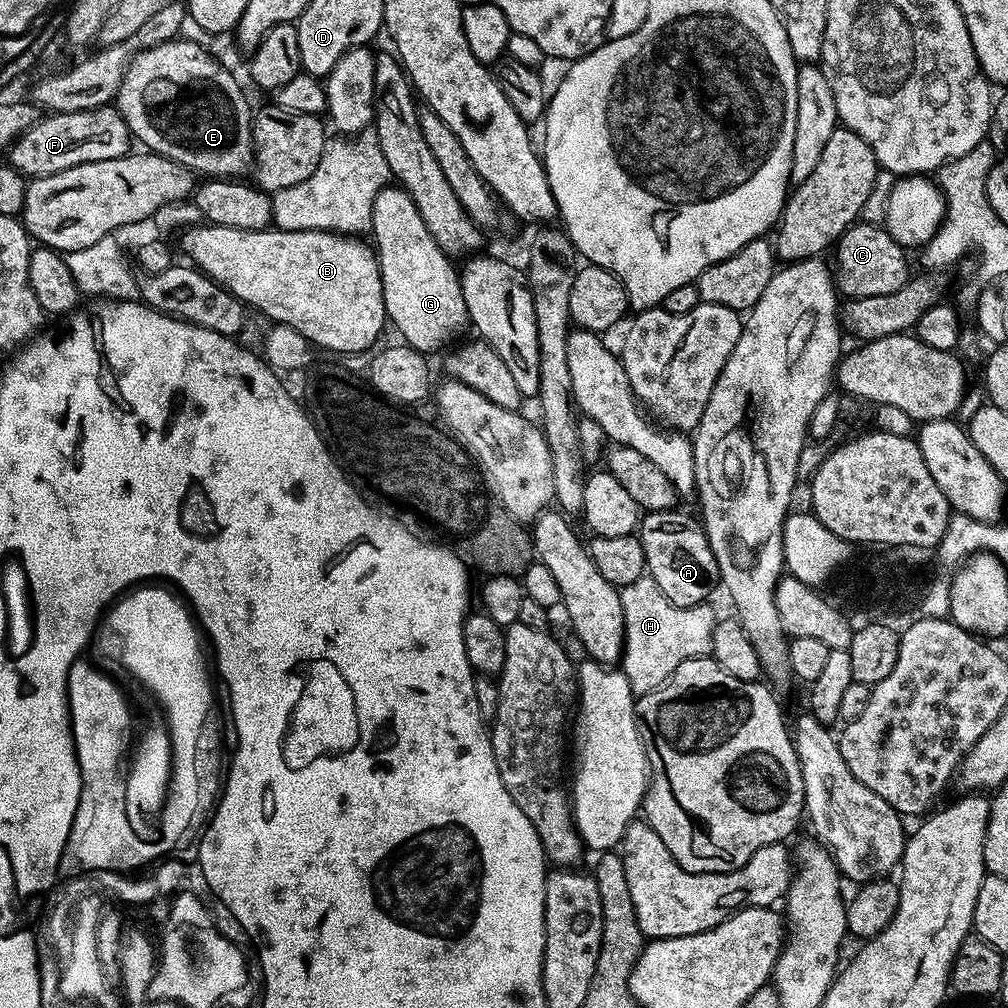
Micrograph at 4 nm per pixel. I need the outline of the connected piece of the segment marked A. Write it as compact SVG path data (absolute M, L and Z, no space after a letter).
M680 511L647 513L638 525L638 535L642 542L642 550L646 554L647 575L654 578L658 590L662 590L662 594L670 602L674 602L674 606L689 608L695 604L703 604L709 599L707 596L720 584L720 571L718 562L710 550L710 542L704 532L703 523L695 515L687 516L686 513Z

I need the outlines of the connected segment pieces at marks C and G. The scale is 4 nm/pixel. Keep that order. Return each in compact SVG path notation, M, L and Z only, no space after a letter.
M857 222L840 235L834 245L836 264L834 279L837 289L848 298L874 298L878 294L894 294L910 279L905 249L888 233L888 229L876 224Z
M389 184L375 196L372 207L372 238L383 282L383 304L387 319L402 334L405 344L417 352L431 354L439 348L447 349L452 339L465 327L469 327L468 307L462 294L462 286L453 261L434 242L434 238L422 221L414 200L402 186Z

